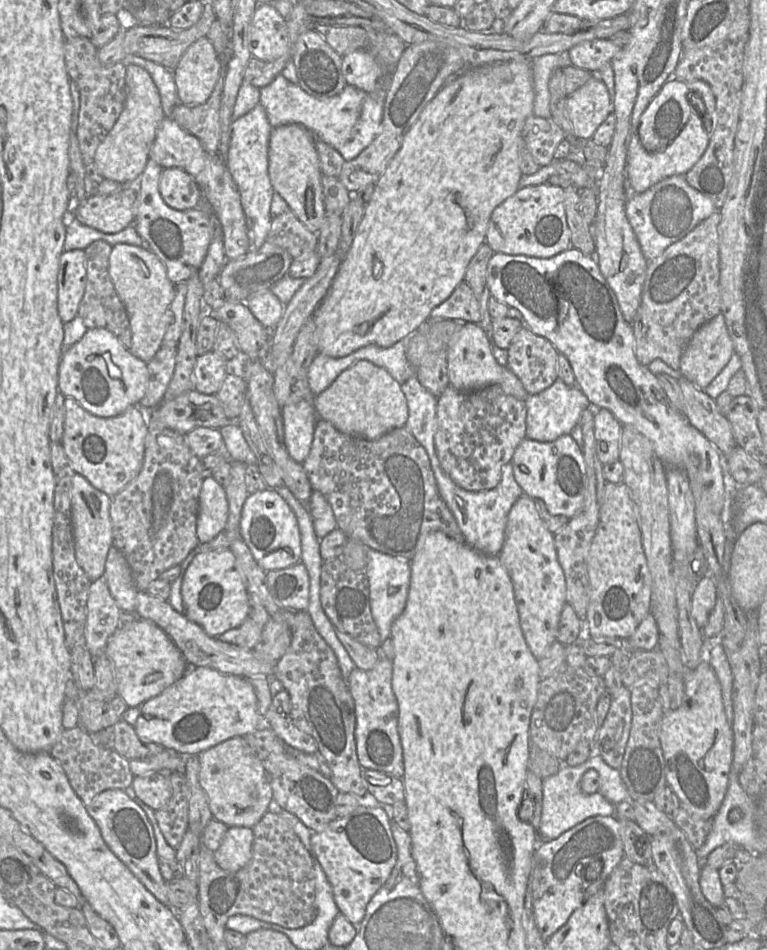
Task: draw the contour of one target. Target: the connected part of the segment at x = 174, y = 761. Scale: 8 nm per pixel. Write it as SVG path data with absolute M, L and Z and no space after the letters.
M164 748L158 754L129 760L129 767L134 776L146 775L150 772L160 772L169 776L173 771L184 772L189 756L171 748Z

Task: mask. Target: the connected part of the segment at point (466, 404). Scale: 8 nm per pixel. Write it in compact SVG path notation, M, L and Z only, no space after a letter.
M498 385L476 391L459 391L448 386L437 398L435 447L440 464L461 488L484 491L498 485L502 468L526 438L525 401L511 396Z

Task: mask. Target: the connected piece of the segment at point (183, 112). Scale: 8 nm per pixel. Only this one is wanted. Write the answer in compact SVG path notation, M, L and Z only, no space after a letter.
M223 62L223 70L205 103L187 106L179 102L171 114L180 127L197 137L204 149L212 155L218 155L221 138L220 107L225 70L226 63Z

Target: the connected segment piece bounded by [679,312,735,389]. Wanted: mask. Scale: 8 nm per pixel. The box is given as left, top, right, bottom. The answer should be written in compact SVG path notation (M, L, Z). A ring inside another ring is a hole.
M720 312L691 337L680 359L679 372L698 388L706 388L735 352L724 315Z

